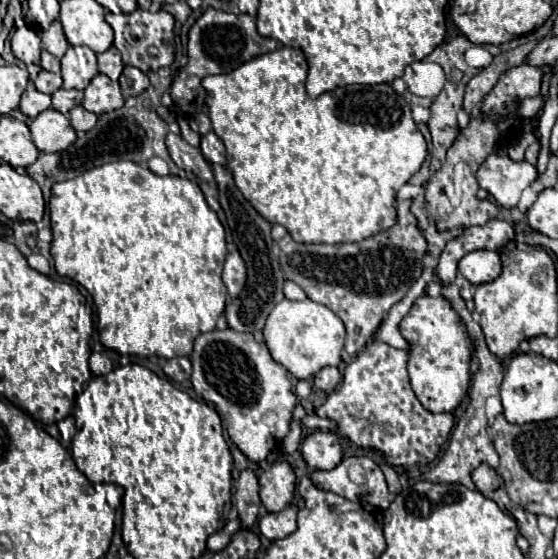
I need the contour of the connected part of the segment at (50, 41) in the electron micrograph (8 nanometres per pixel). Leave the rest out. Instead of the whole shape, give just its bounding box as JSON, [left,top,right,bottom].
[41,21,69,57]

